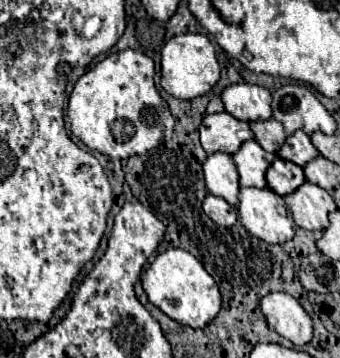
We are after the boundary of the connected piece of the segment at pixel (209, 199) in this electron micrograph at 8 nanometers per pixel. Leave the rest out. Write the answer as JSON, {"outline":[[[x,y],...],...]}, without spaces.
{"outline":[[[206,195],[202,209],[212,221],[226,221],[226,227],[232,227],[238,219],[238,209],[216,195]]]}

